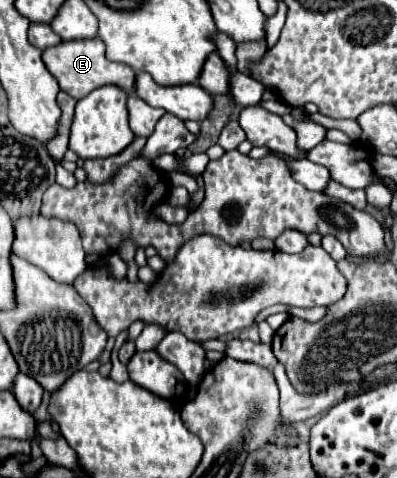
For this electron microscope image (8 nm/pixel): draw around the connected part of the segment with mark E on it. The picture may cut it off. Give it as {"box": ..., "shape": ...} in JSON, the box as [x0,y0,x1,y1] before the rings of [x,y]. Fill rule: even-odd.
{"box":[42,38,136,100],"shape":[[[100,38],[74,40],[74,42],[60,42],[58,46],[52,46],[50,50],[44,50],[42,58],[44,58],[44,64],[48,66],[50,74],[58,80],[60,88],[76,100],[84,98],[92,90],[96,90],[100,86],[108,86],[108,84],[122,88],[126,94],[132,94],[136,72],[130,66],[122,66],[122,64],[106,60],[104,50],[106,50],[106,46]]]}

